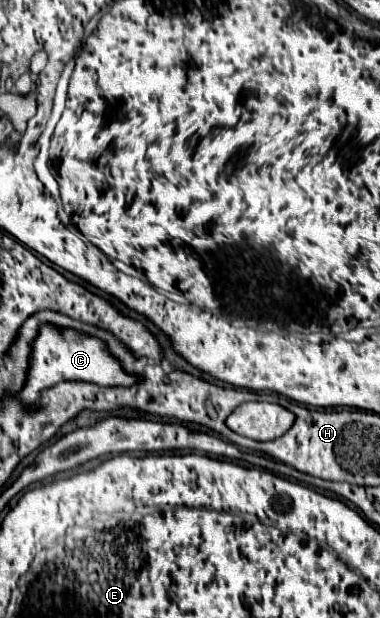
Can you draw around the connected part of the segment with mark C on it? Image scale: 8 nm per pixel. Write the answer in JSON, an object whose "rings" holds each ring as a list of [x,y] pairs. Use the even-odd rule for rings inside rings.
{"rings":[[[44,323],[38,329],[36,339],[30,343],[28,369],[22,391],[16,393],[16,399],[24,405],[28,413],[40,409],[40,393],[42,389],[56,387],[62,381],[84,381],[100,387],[130,387],[142,381],[142,375],[128,373],[122,363],[110,353],[106,341],[86,335],[84,331],[76,331],[70,327],[58,327],[54,323]]]}

